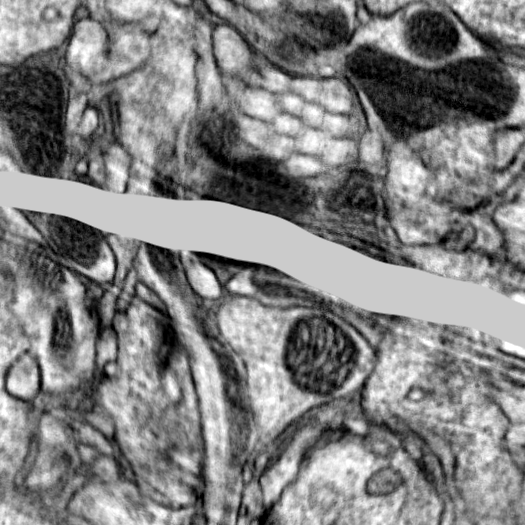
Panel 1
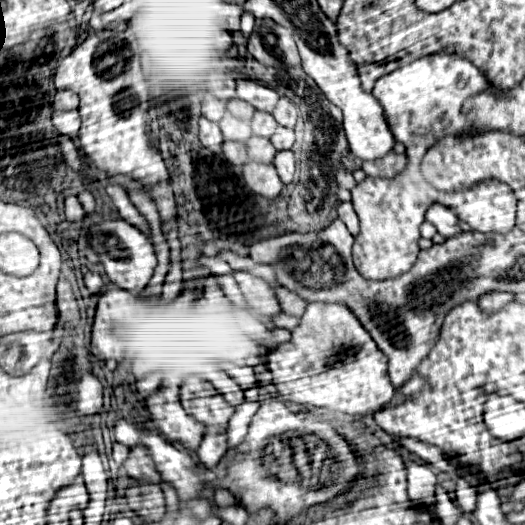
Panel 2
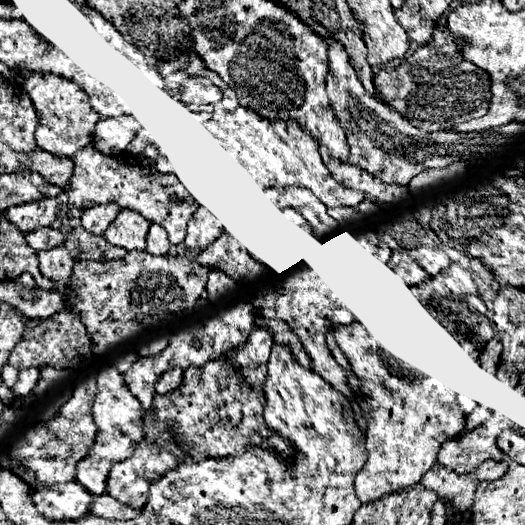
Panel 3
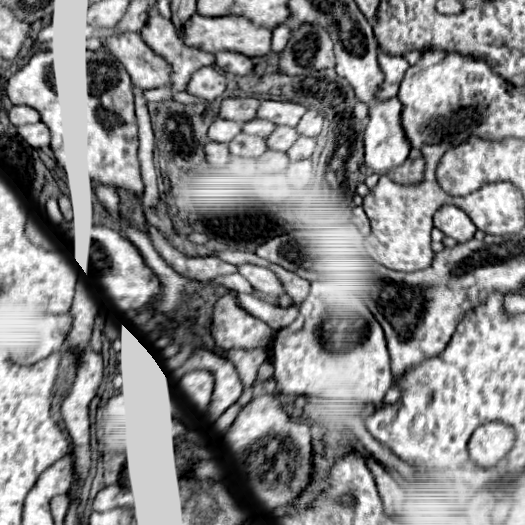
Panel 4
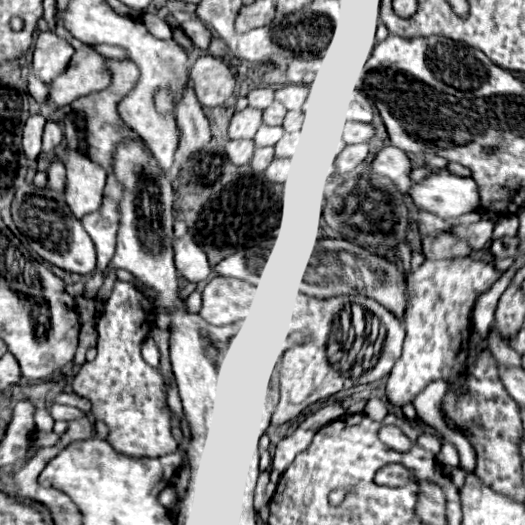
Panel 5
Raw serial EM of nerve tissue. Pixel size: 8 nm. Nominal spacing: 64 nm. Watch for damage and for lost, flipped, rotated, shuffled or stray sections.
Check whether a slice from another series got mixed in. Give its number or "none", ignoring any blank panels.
3

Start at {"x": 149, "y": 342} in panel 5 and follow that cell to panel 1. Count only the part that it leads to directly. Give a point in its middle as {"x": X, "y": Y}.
{"x": 170, "y": 386}

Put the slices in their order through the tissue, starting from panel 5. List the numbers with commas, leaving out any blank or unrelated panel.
5, 1, 4, 2

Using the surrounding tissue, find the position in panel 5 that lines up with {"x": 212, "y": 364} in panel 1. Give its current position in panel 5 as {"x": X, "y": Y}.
{"x": 190, "y": 334}

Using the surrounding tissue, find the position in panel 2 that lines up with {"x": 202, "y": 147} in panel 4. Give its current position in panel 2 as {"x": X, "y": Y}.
{"x": 203, "y": 126}

